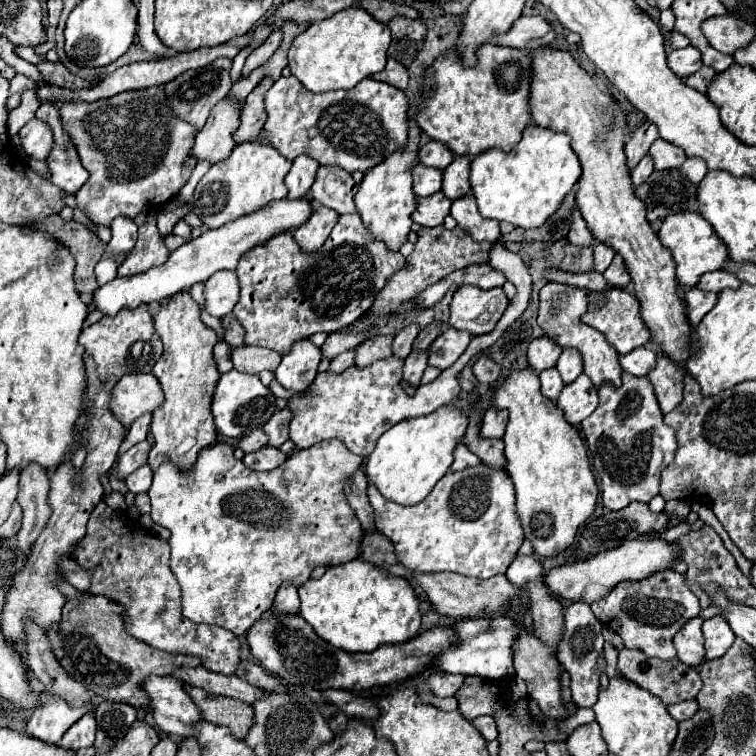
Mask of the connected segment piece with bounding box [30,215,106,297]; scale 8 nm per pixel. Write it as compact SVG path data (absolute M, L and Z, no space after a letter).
M52 215L42 223L30 223L34 229L48 231L52 237L56 237L62 245L66 245L74 259L76 259L76 291L82 297L92 295L98 285L94 277L94 265L102 257L102 251L106 251L106 245L92 233L88 231L82 223L78 221L64 221L60 215Z

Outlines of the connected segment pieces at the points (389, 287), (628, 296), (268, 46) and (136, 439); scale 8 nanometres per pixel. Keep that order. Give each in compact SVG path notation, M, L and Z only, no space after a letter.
M442 225L434 227L434 229L422 227L418 231L418 241L414 245L414 251L406 257L406 265L398 273L394 273L394 277L390 277L390 281L386 281L386 285L376 295L372 307L366 313L368 321L374 321L374 325L370 325L366 335L352 333L350 327L346 327L342 331L336 331L336 333L330 333L328 339L324 341L324 345L320 347L322 359L332 361L336 355L340 355L344 351L350 351L350 349L356 349L360 343L364 343L364 341L368 341L376 335L396 335L400 329L404 329L406 325L412 325L412 323L420 325L420 329L428 327L430 323L440 323L442 329L446 329L448 327L448 313L450 313L448 305L450 305L454 289L450 289L438 305L428 307L428 309L418 309L414 299L422 293L422 289L430 287L432 283L438 283L440 279L444 279L446 275L450 275L456 269L464 269L464 267L474 265L474 263L488 263L492 247L494 247L494 243L488 243L488 241L482 241L482 243L472 241L470 235L458 226L453 230L447 230Z
M610 289L610 291L598 291L588 293L588 311L582 315L582 323L602 331L606 335L606 341L620 353L626 355L636 347L642 347L650 341L650 331L646 323L640 317L640 303L630 291L622 289Z
M282 29L274 31L254 53L250 53L250 57L246 59L246 65L244 65L244 69L242 69L242 77L248 77L250 71L254 71L256 67L264 65L264 63L272 57L272 53L278 49L280 41L282 41Z
M144 413L142 417L138 417L138 419L132 423L130 433L126 435L126 439L124 439L122 445L120 445L120 453L128 451L132 445L136 445L136 443L140 443L140 441L144 441L144 439L148 437L150 421L152 421L152 413Z

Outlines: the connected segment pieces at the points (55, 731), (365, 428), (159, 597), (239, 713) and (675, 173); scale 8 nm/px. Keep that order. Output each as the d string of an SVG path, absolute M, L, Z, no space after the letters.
M56 697L52 703L40 705L34 709L26 733L46 741L46 743L58 743L62 735L86 713L90 713L94 707L90 703L84 703L82 707L72 707L66 699Z
M388 357L382 361L376 361L374 365L366 367L366 369L358 369L358 367L350 367L346 369L346 373L342 375L332 375L332 373L318 373L310 393L306 397L292 397L288 401L288 407L294 411L294 419L290 423L290 439L296 443L296 447L300 449L308 449L314 443L320 443L324 439L340 439L352 453L360 455L360 457L368 457L374 447L376 441L396 423L406 421L406 419L414 419L420 415L428 415L432 411L436 411L442 405L448 405L454 397L460 395L460 385L456 381L456 373L460 373L462 369L456 369L456 363L442 371L440 377L436 381L432 381L432 385L420 385L416 389L414 395L408 395L402 387L400 387L400 379L402 379L402 361L398 357Z
M102 501L92 511L86 537L76 545L72 557L92 573L92 595L106 595L126 607L126 629L130 635L168 653L198 655L210 671L224 675L236 673L240 661L238 637L228 629L198 625L182 615L180 585L168 565L168 541L152 535L136 519L130 519L124 511L110 509Z
M184 687L192 701L202 709L202 717L214 725L226 725L238 739L244 739L254 725L254 709L248 703L234 701L230 697L216 697L198 687Z
M680 169L654 171L648 181L634 189L636 197L646 203L652 229L660 229L664 217L678 211L698 211L696 187L682 175Z

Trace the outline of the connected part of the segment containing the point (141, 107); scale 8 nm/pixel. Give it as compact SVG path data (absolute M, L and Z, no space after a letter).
M164 87L124 91L114 97L94 101L94 103L86 103L86 101L60 103L58 111L60 111L64 131L70 135L70 139L76 145L82 167L86 167L90 173L88 181L80 187L80 191L74 197L76 197L78 209L94 223L110 227L110 223L116 217L134 219L138 213L150 211L152 205L154 207L166 205L186 185L186 181L194 169L194 163L196 163L194 157L190 155L192 145L194 145L196 127L182 121L170 109Z

